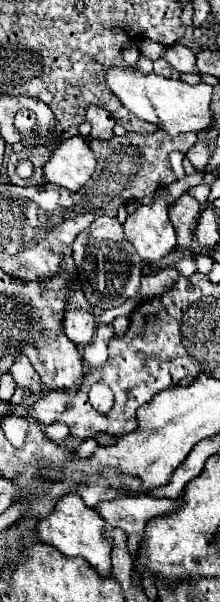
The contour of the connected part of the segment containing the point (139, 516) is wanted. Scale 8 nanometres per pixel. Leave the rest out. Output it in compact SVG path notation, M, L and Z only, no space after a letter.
M125 494L113 500L99 502L95 510L107 522L107 526L121 528L127 532L127 544L135 558L141 546L145 524L155 516L173 512L179 504L181 498L167 500L167 498L151 498L147 494Z

